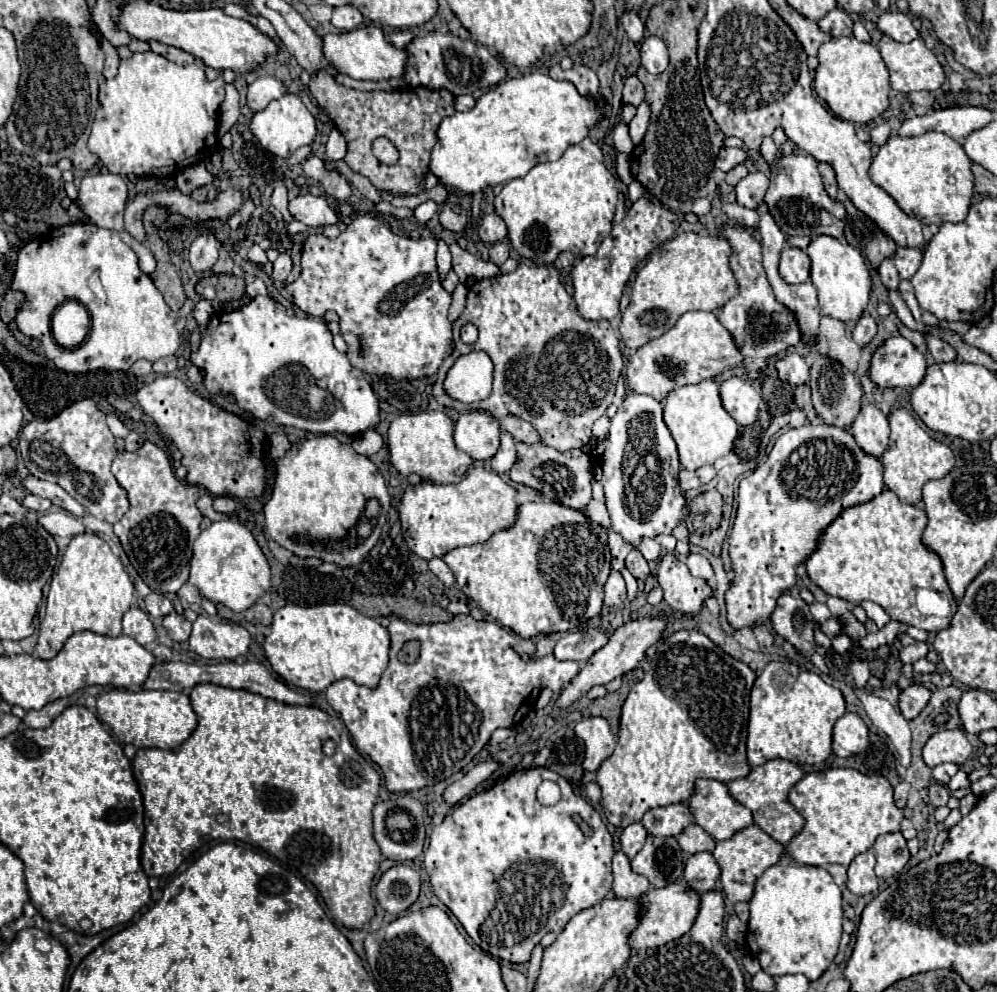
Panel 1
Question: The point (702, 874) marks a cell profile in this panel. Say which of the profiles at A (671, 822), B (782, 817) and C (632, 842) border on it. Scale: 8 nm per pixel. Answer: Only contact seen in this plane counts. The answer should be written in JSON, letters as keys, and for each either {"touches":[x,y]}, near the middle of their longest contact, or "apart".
{"A":"apart","B":"apart","C":"apart"}

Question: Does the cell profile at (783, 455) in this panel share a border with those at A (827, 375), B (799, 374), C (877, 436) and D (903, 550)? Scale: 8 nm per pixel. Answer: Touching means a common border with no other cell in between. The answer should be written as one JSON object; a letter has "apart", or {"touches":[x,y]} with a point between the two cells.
{"A":{"touches":[834,425]},"B":"apart","C":{"touches":[862,449]},"D":{"touches":[834,520]}}

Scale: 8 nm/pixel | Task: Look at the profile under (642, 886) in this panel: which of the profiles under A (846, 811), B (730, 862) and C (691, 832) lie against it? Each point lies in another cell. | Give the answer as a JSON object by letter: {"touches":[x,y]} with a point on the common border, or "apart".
{"A":"apart","B":"apart","C":"apart"}

